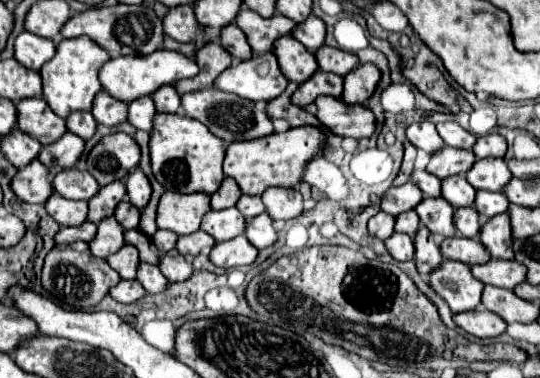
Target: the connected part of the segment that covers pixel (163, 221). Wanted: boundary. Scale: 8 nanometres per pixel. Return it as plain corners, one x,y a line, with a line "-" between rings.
166,191
158,205
158,227
178,235
190,235
200,229
202,217
210,211
210,195
192,193
182,195

